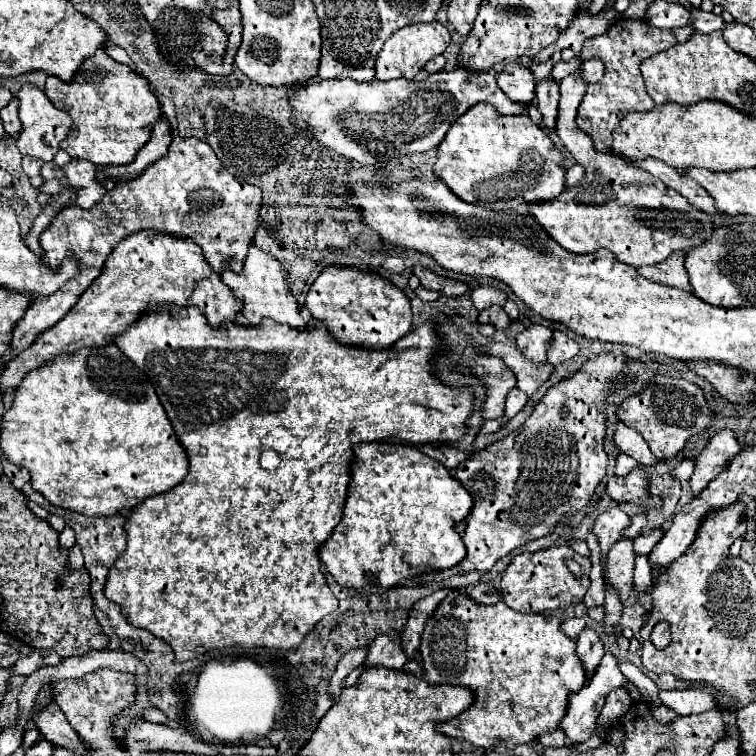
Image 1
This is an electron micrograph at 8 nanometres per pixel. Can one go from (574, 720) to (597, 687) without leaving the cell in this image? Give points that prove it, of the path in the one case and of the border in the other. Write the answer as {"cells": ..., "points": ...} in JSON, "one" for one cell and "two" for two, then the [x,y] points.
{"cells":"one","points":[[584,704]]}

